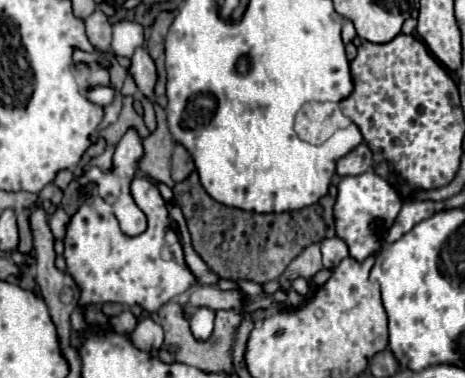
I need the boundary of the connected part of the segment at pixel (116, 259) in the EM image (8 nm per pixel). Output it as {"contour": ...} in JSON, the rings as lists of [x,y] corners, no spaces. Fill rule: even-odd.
{"contour":[[[134,176],[130,192],[138,208],[146,214],[148,226],[138,236],[126,236],[100,196],[84,196],[78,210],[68,222],[64,238],[64,258],[68,272],[80,288],[80,304],[106,304],[118,302],[124,306],[142,306],[146,312],[156,312],[162,304],[174,296],[186,292],[196,280],[190,274],[186,262],[164,262],[162,248],[166,244],[166,232],[170,230],[170,214],[156,184],[144,176]]]}

